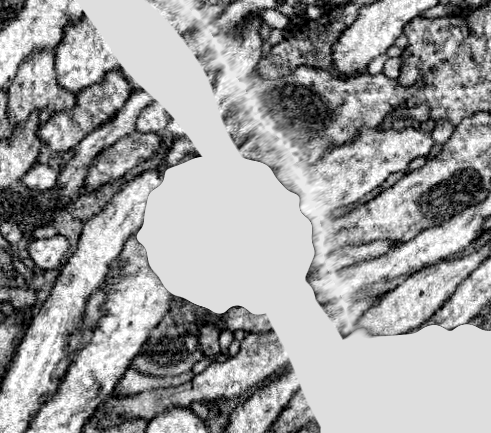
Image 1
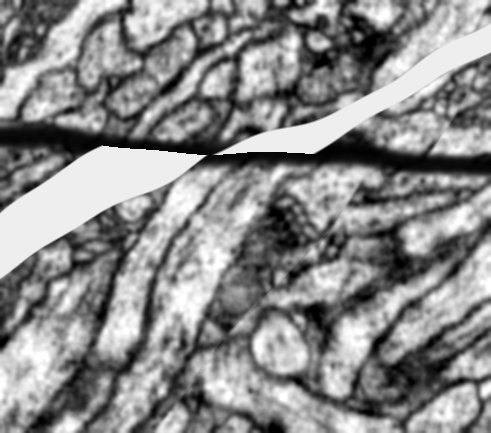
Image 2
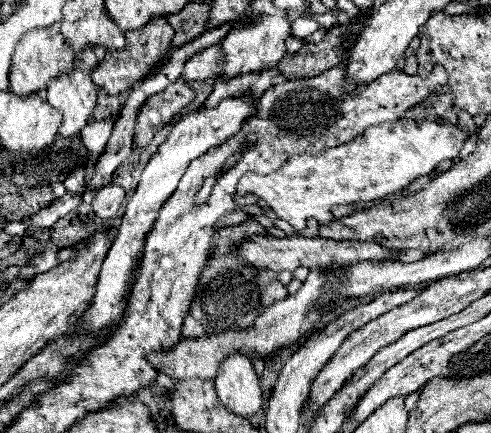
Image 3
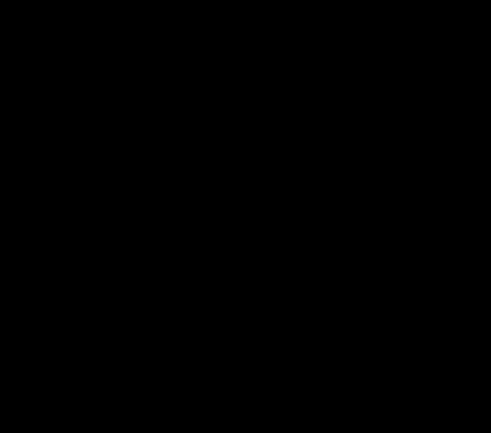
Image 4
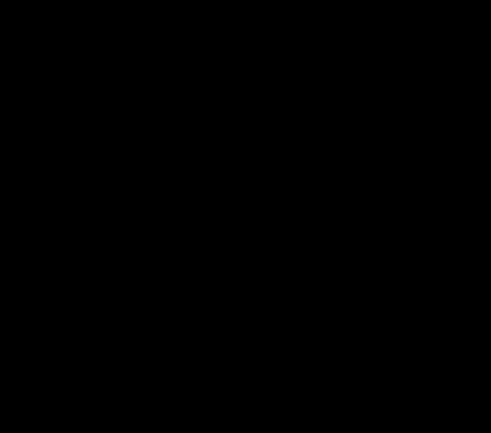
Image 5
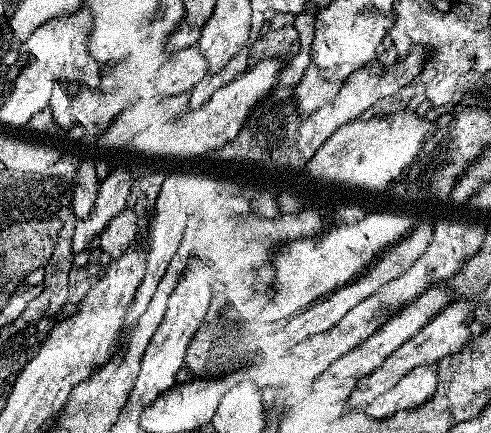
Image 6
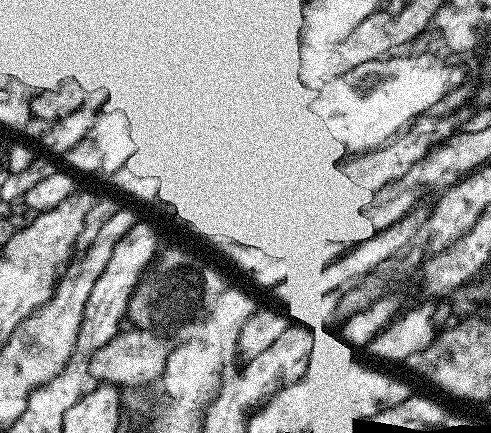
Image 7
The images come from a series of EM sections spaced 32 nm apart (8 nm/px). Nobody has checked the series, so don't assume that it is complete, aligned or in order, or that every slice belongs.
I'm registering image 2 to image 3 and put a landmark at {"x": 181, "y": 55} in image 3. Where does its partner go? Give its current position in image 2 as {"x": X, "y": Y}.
{"x": 201, "y": 66}

